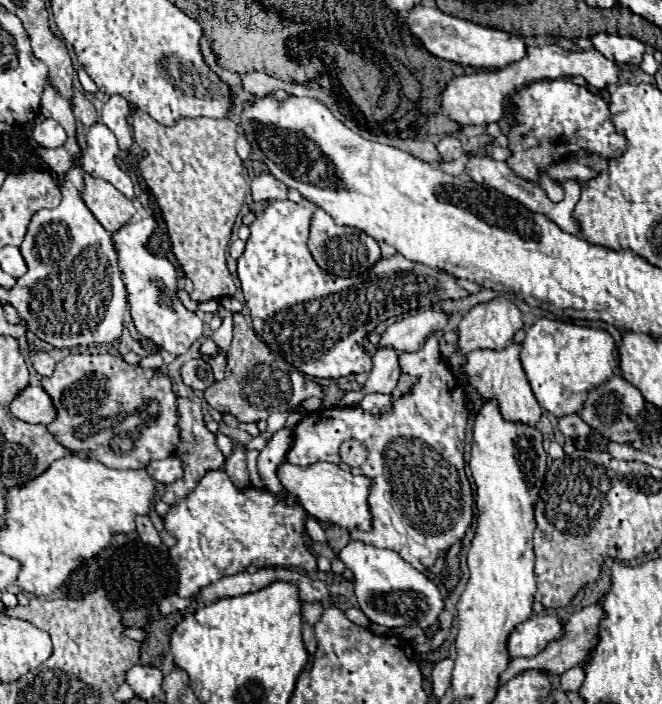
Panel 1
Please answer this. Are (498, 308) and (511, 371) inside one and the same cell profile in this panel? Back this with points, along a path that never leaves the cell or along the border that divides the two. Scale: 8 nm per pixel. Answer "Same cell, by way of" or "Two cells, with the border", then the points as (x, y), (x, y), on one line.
Two cells, with the border (466, 356), (469, 353), (471, 353), (471, 351), (476, 351), (477, 349), (501, 350), (506, 349), (509, 345), (511, 345), (511, 343), (514, 343)

